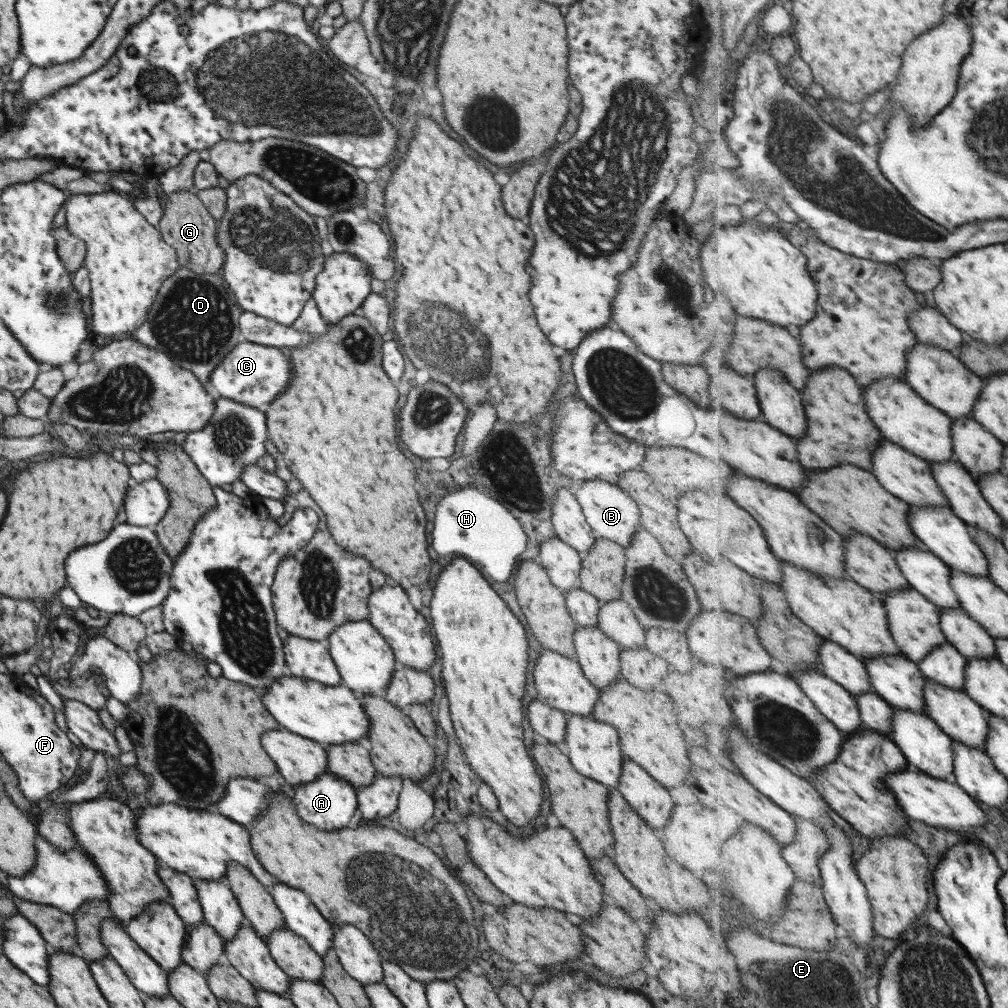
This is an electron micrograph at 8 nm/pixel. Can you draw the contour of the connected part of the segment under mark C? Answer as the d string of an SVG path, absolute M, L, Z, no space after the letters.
M243 340L213 368L207 382L223 398L266 411L269 402L287 388L289 380L291 380L291 361L283 350Z

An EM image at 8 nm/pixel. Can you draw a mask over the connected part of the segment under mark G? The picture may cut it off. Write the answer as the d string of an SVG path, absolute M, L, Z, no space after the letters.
M194 189L175 191L167 195L157 228L163 241L175 250L179 270L188 270L197 274L220 274L223 251L215 240L216 221L199 201Z

